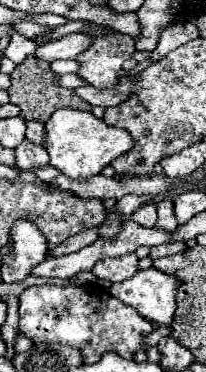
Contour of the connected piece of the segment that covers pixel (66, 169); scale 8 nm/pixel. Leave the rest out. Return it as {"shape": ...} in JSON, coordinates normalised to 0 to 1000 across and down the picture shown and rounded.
{"shape":[[[291,290],[223,328],[223,403],[243,414],[243,446],[272,446],[282,457],[301,457],[340,478],[427,478],[427,473],[485,468],[485,457],[505,446],[524,446],[583,414],[612,414],[621,403],[641,403],[650,387],[660,382],[650,382],[641,360],[621,360],[612,349],[583,349],[563,339],[524,339],[495,317],[466,317],[447,301],[398,301],[398,296],[359,296],[359,290]]]}

